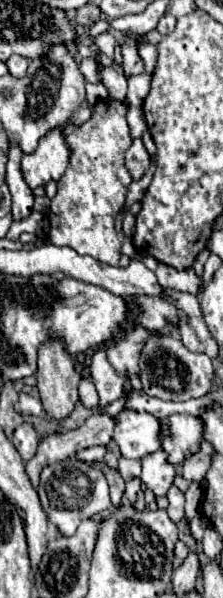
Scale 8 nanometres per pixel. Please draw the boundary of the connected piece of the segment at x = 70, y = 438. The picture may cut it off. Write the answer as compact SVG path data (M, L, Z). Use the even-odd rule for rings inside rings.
M92 413L86 423L74 431L68 431L64 435L54 435L40 441L38 453L26 463L26 473L34 487L40 483L40 471L46 463L56 463L62 459L72 457L76 451L94 447L94 445L108 445L112 439L114 421L108 415Z

